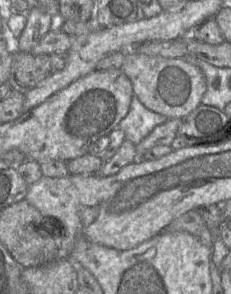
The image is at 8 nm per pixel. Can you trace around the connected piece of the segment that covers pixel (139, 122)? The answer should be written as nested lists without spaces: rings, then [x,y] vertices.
[[[134,94],[130,109],[127,115],[119,122],[118,127],[124,132],[125,139],[136,146],[156,126],[165,123],[167,120],[166,116],[146,108]]]

